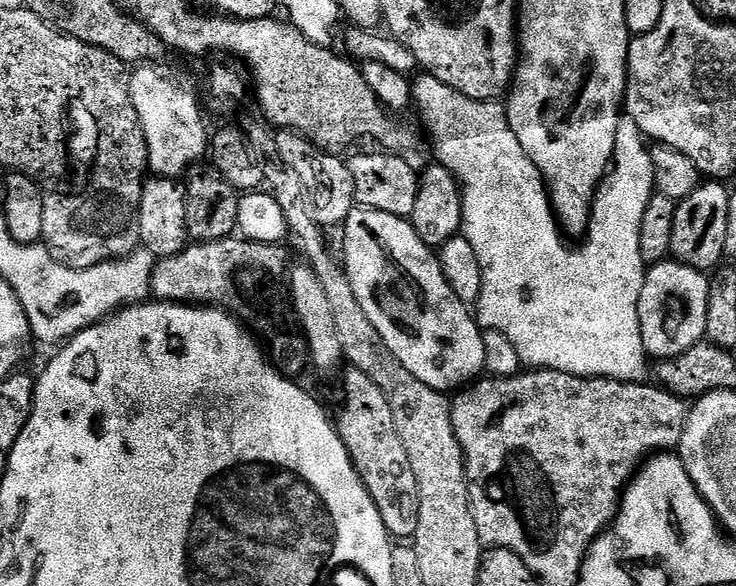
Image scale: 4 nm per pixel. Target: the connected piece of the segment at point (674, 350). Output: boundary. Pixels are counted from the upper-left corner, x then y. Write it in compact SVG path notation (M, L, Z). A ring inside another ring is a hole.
M661 262L655 267L651 269L652 272L648 276L648 284L643 285L642 295L640 298L640 329L642 330L642 334L644 335L644 350L645 353L648 354L649 357L655 358L655 356L661 356L661 361L668 362L673 358L684 358L689 355L701 343L708 335L708 301L713 299L714 296L714 288L711 288L708 285L709 277L705 275L705 273L700 272L697 268L690 268L687 264L683 262L675 262L676 264L672 264L673 262Z

